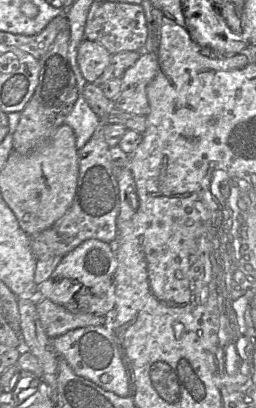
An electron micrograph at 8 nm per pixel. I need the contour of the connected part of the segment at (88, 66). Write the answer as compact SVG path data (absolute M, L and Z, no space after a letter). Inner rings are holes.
M84 39L78 48L77 63L83 77L94 83L109 65L111 54L97 42Z

